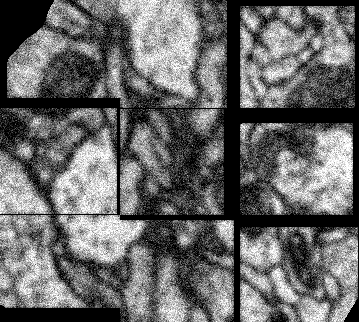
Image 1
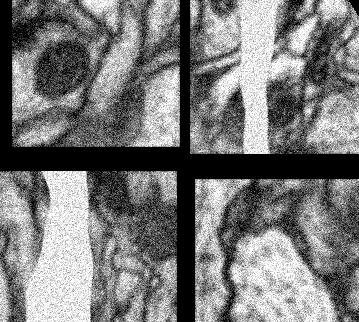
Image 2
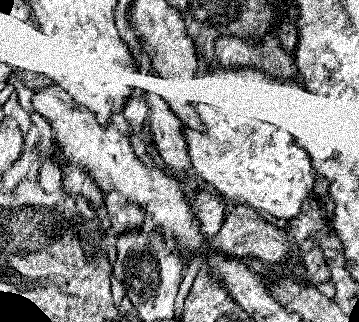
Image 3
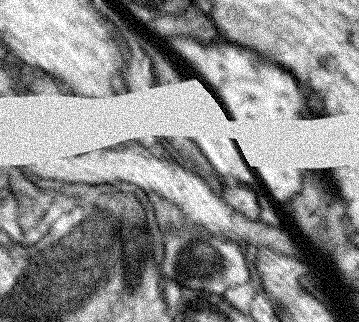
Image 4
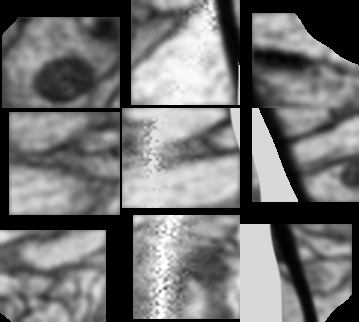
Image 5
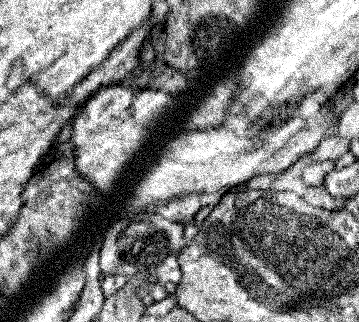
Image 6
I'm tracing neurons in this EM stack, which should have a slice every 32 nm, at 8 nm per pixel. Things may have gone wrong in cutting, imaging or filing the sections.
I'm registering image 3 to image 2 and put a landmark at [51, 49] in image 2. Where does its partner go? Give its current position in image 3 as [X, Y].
[246, 6]

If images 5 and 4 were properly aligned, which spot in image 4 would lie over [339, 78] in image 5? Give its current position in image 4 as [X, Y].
[332, 223]

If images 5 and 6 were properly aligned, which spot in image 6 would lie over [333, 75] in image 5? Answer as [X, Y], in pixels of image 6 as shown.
[30, 199]

